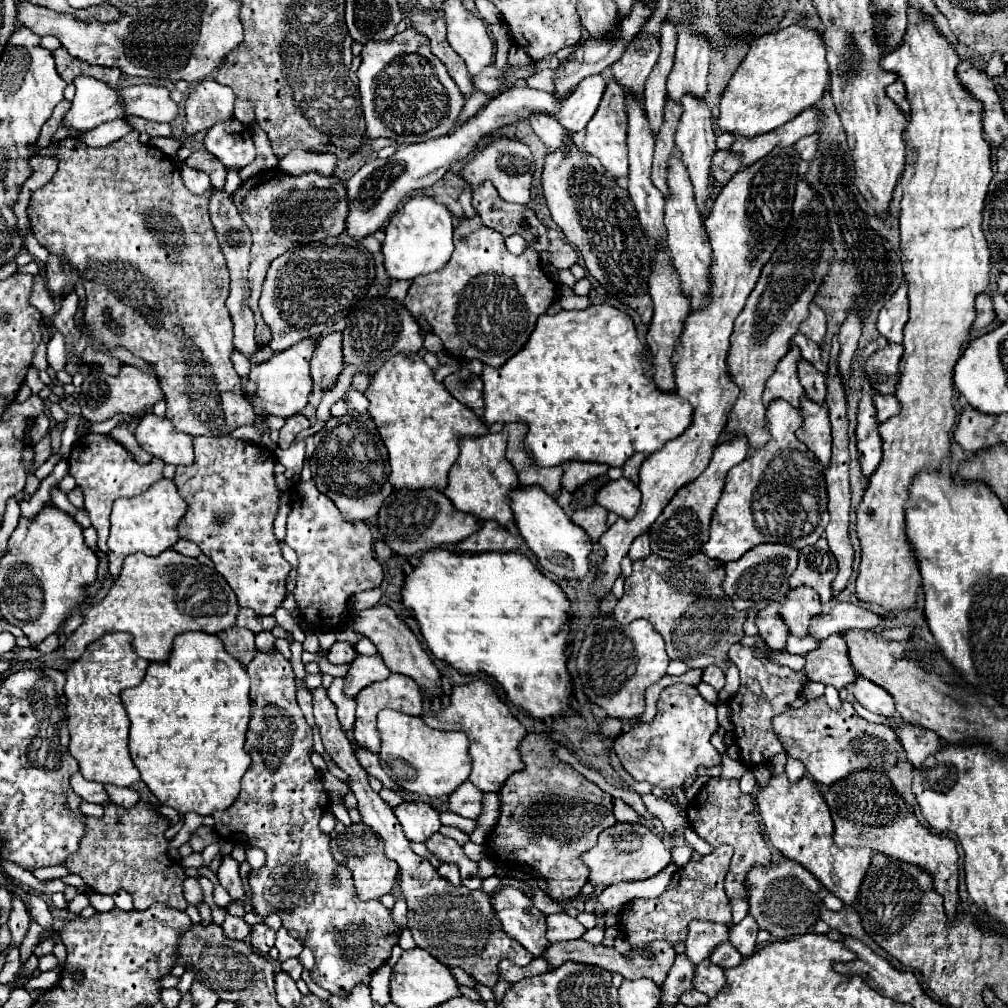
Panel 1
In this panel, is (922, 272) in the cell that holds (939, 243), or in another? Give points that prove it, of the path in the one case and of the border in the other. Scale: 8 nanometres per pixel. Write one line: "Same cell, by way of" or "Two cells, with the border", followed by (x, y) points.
Same cell, by way of (934, 258)

